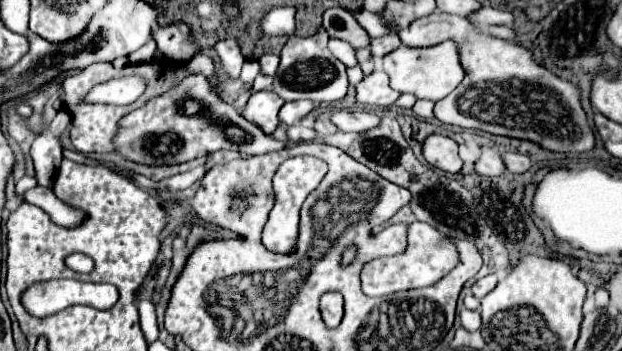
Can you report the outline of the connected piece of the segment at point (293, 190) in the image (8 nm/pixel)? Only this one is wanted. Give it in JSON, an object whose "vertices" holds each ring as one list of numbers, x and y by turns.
{"vertices":[[312,156,290,158,278,168,278,172,274,174,276,204,274,204,274,208,270,212,270,218,268,218,268,222,264,226,264,234,262,234,262,242,264,242,264,246,268,250,272,250,276,254,288,254,288,252,292,252,296,248,302,202,320,184,324,174,326,174,326,164,320,158,312,158]]}

